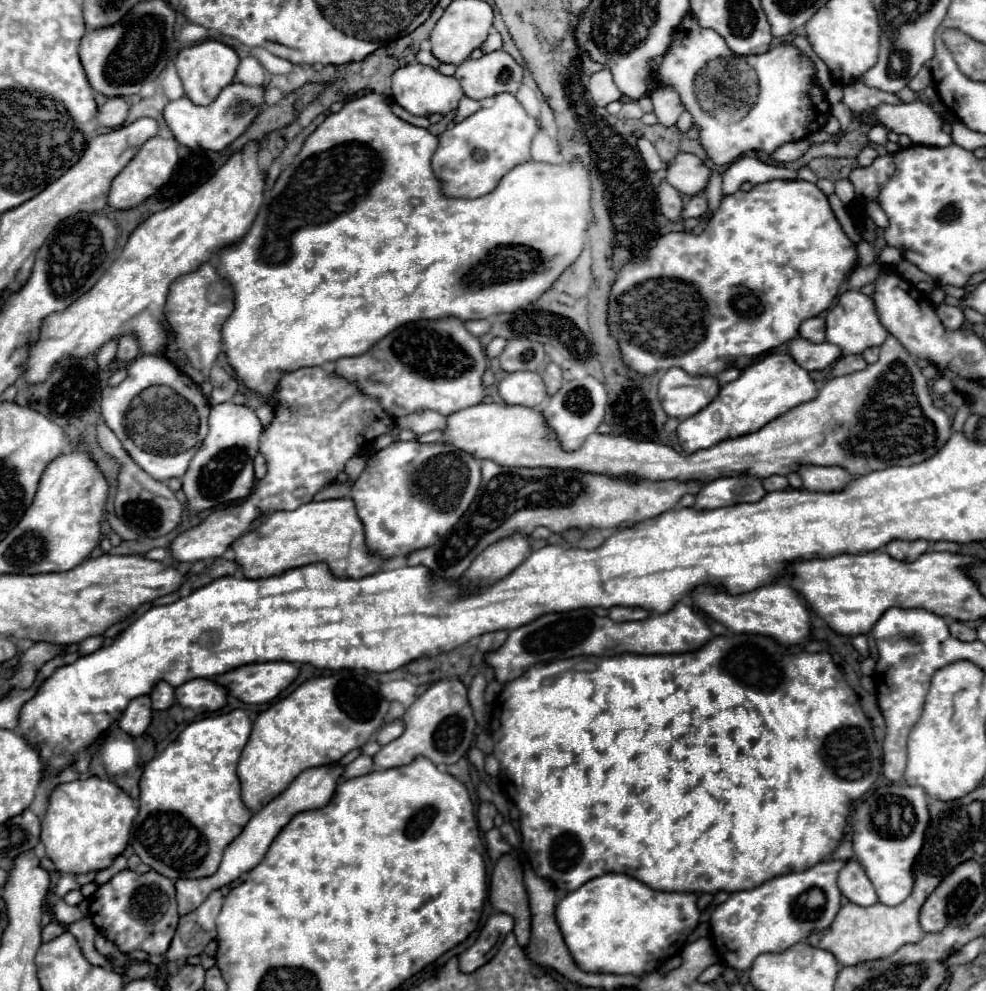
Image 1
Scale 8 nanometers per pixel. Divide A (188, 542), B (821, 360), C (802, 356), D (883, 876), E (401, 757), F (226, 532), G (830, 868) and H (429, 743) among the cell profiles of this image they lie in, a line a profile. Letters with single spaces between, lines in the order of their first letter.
A F
B C
D
E H
G

